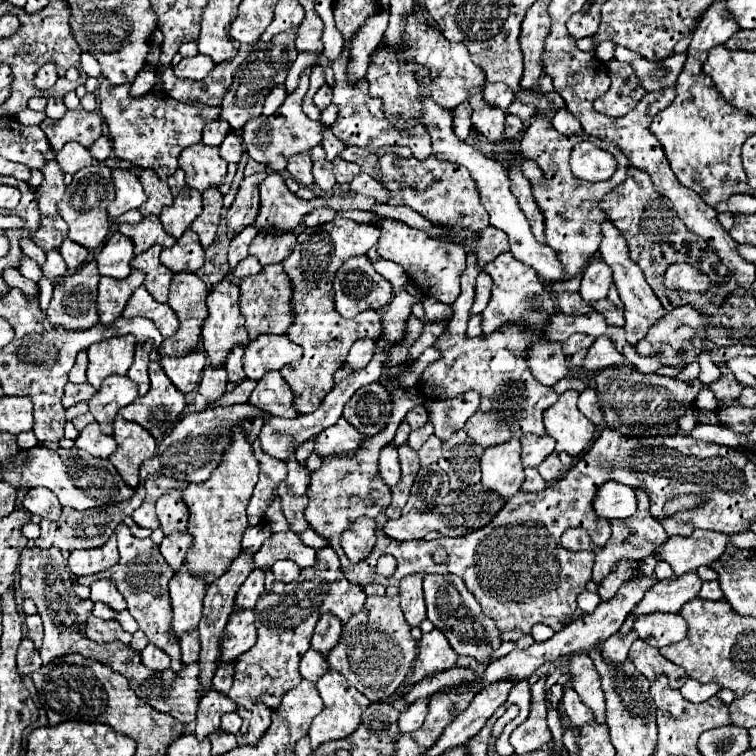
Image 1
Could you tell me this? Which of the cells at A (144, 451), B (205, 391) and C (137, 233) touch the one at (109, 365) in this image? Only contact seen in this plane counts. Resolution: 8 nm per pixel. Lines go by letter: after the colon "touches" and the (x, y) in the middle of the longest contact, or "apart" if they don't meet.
A: apart
B: apart
C: apart

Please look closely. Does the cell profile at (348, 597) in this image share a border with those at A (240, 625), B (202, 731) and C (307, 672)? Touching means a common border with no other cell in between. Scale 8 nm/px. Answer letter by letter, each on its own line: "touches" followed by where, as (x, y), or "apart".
A: touches (256, 636)
B: touches (232, 701)
C: touches (299, 662)

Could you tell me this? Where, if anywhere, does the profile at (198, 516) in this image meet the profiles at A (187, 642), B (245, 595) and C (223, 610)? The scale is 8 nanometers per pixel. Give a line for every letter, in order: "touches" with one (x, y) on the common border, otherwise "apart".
A: apart
B: apart
C: touches (226, 571)

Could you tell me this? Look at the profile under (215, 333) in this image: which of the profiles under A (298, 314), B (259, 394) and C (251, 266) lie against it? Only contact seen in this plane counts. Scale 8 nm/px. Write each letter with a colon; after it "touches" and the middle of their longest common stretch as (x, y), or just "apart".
A: apart
B: apart
C: touches (231, 280)

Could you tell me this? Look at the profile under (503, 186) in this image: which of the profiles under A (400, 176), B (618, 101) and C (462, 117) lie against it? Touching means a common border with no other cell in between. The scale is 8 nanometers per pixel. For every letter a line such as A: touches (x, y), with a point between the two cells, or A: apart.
A: touches (471, 179)
B: apart
C: touches (452, 128)

